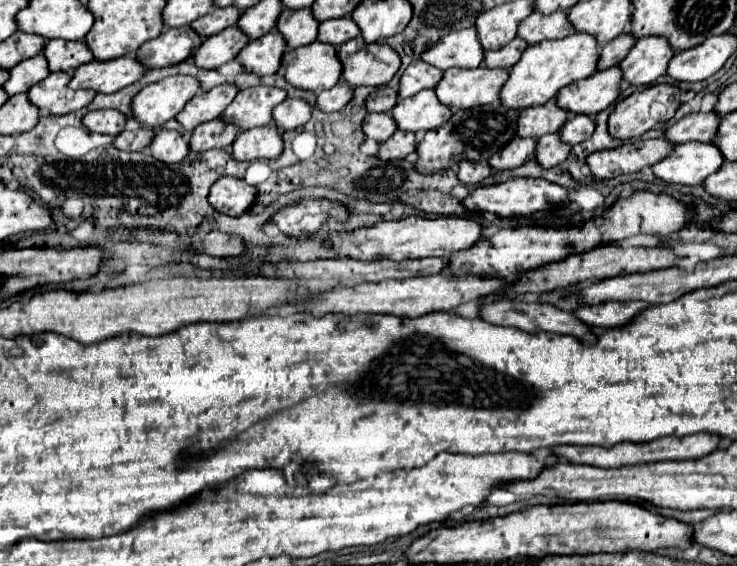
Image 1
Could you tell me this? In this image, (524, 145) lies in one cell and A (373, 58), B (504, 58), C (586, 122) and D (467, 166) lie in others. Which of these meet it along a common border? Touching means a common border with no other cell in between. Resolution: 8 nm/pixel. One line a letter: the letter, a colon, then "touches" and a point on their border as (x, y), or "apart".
A: apart
B: apart
C: apart
D: touches (490, 166)

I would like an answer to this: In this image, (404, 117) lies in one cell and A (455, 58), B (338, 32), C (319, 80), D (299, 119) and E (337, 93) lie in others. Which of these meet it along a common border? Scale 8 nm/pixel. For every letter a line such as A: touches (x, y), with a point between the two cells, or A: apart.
A: apart
B: apart
C: apart
D: apart
E: apart

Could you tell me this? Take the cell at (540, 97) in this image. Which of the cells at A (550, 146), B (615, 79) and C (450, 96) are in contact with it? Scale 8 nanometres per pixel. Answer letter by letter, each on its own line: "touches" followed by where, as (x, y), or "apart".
A: apart
B: touches (574, 81)
C: touches (503, 84)

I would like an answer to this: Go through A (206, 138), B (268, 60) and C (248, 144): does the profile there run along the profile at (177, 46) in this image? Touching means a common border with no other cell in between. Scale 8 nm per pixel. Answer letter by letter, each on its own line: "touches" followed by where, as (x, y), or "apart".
A: apart
B: apart
C: apart

